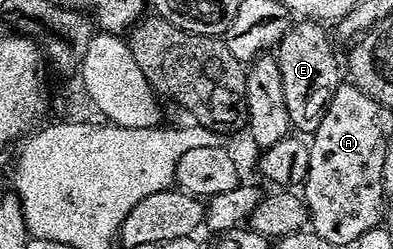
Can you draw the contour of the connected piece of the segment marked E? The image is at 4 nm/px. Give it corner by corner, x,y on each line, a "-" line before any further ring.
299,18
291,22
276,48
280,85
284,85
284,106
288,109
291,128
298,133
312,133
324,121
324,113
340,82
338,59
330,35
322,27
325,26
317,19

